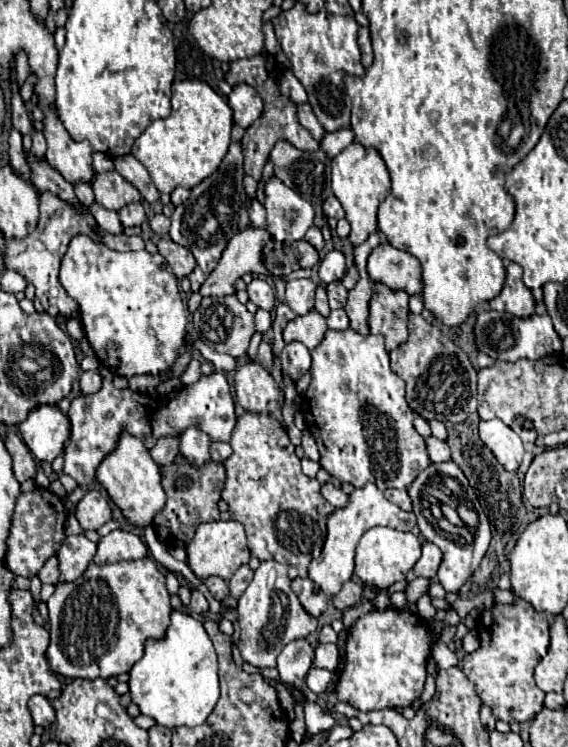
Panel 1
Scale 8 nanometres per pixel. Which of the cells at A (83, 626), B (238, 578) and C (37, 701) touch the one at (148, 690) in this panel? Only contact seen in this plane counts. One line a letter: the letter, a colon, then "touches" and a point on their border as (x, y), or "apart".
A: touches (149, 639)
B: apart
C: apart

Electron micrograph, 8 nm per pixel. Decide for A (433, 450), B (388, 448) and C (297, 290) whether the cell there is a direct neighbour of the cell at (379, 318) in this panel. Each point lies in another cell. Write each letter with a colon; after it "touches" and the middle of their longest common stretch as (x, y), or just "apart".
A: apart
B: touches (383, 338)
C: apart

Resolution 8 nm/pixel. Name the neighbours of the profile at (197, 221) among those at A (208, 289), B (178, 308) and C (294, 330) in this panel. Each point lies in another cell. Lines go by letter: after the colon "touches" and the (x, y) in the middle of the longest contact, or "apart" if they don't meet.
A: touches (222, 252)
B: apart
C: apart

